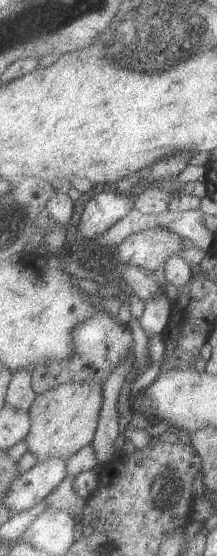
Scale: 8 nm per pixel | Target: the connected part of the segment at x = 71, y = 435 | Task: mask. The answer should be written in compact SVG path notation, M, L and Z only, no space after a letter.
M65 383L59 389L47 391L45 395L38 395L37 401L30 411L32 415L32 430L27 439L29 453L33 453L38 463L51 461L55 457L63 457L65 461L73 459L79 451L91 445L100 426L100 419L104 408L104 383Z

